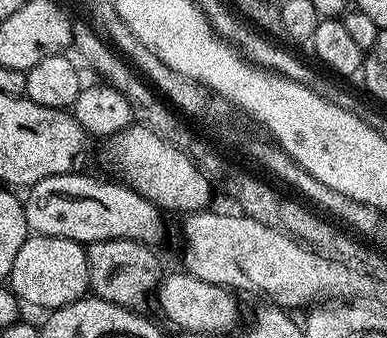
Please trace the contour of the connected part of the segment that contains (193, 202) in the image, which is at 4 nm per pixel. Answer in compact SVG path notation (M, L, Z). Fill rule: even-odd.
M131 124L109 135L102 146L102 154L108 158L117 177L140 196L144 196L153 206L163 212L182 210L197 212L211 205L212 184L200 172L200 168L180 148L168 144L156 132L146 126Z

